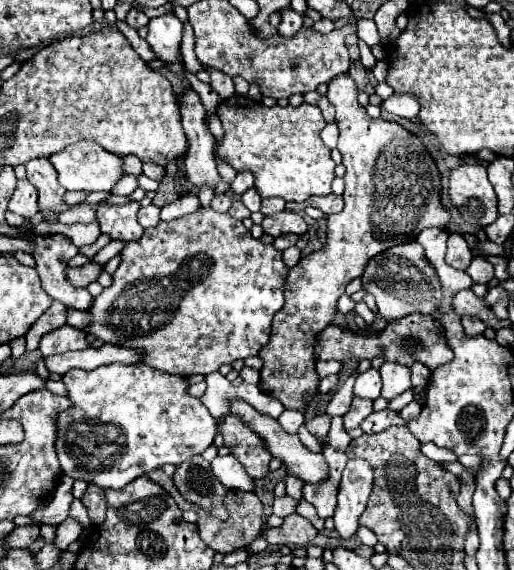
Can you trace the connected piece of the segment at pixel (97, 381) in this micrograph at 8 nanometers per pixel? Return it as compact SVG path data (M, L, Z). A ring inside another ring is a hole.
M108 364L108 366L100 366L96 370L70 370L68 374L62 376L64 384L68 384L68 398L72 400L72 408L68 408L66 412L60 414L60 420L58 420L58 440L56 440L56 452L58 452L58 458L60 458L60 466L64 470L64 474L76 478L76 480L86 480L86 482L94 482L98 484L100 488L124 488L128 482L132 482L134 478L138 476L144 476L148 474L150 470L156 470L164 464L180 464L196 454L202 454L212 442L214 442L214 436L216 436L216 424L218 420L210 416L208 408L198 400L198 398L192 398L188 396L188 384L186 384L186 378L182 376L174 376L174 374L168 374L168 372L156 372L152 368L148 368L148 364Z

